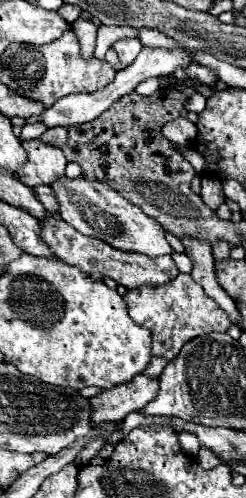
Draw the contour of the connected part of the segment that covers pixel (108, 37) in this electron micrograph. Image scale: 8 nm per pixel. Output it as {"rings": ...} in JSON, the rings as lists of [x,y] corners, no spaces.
{"rings":[[[100,25],[94,55],[98,59],[105,59],[106,51],[110,49],[112,43],[116,43],[118,39],[128,39],[128,37],[136,37],[136,31],[130,29],[130,27],[106,27],[106,25]]]}

